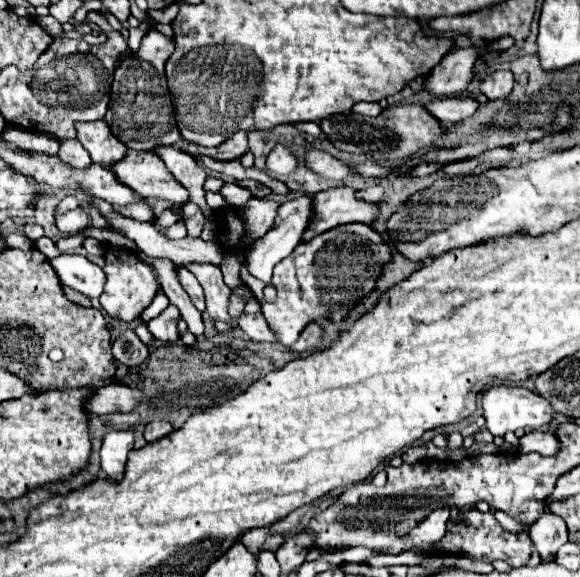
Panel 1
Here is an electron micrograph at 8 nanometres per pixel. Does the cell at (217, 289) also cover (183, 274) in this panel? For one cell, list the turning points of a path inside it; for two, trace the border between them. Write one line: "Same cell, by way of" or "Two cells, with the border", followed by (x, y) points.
Two cells, with the border (186, 266), (190, 270), (190, 273), (193, 273), (194, 277), (197, 277), (197, 280), (199, 281), (201, 288), (204, 290), (206, 304), (205, 315)

